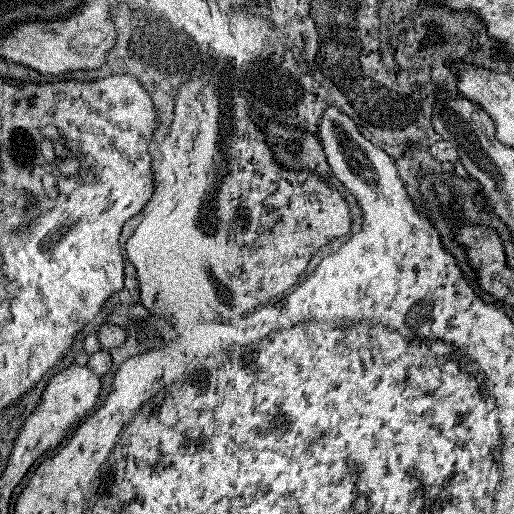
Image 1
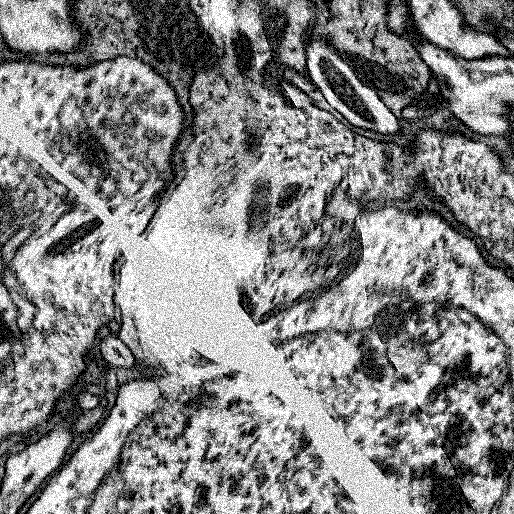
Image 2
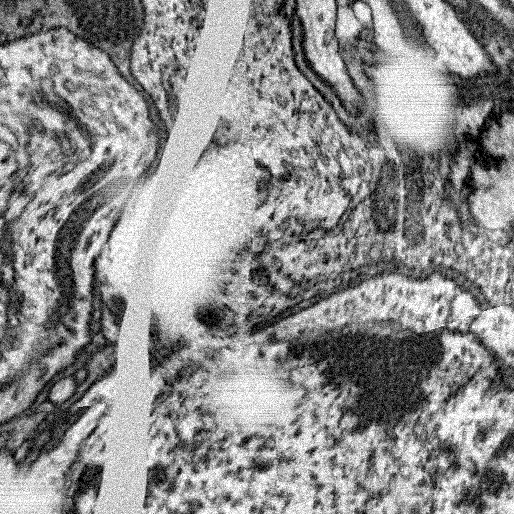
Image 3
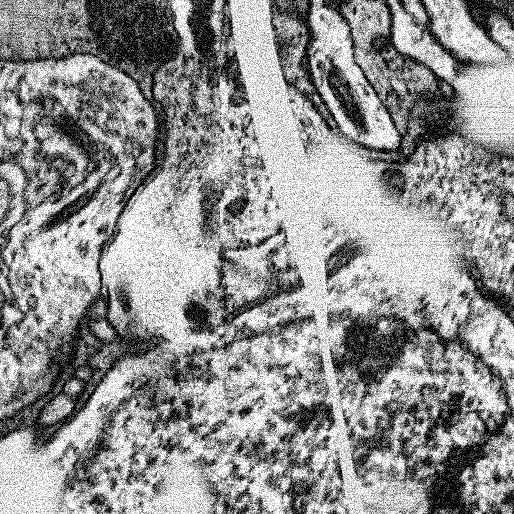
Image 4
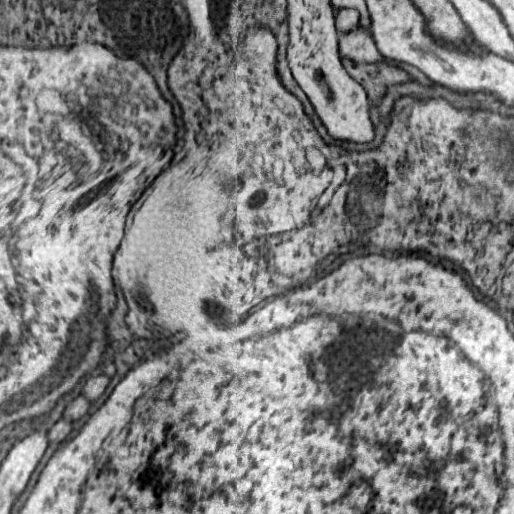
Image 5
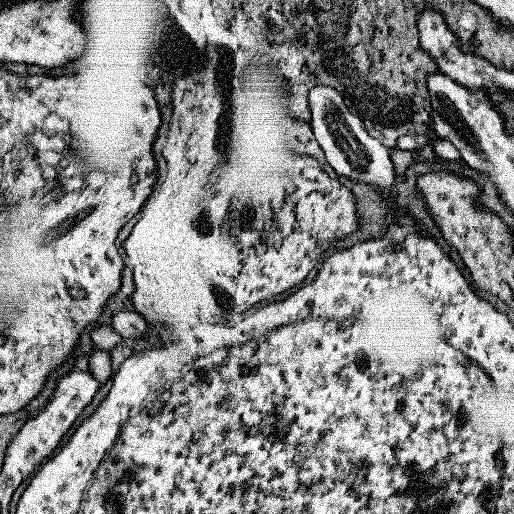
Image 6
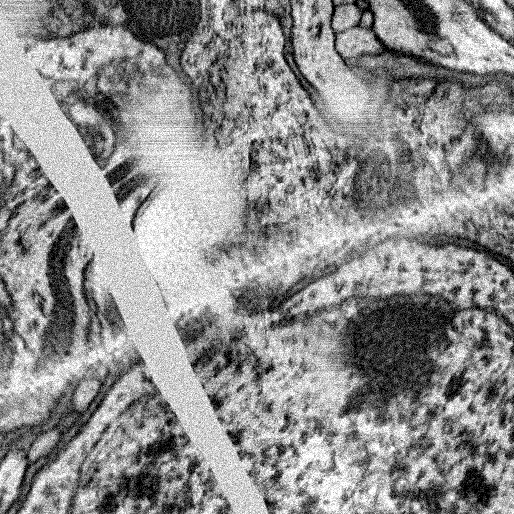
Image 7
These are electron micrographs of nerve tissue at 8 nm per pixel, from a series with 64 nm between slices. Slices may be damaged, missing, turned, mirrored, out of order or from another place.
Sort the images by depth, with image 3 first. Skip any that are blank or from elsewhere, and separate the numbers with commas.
3, 7, 5, 4, 2, 6, 1

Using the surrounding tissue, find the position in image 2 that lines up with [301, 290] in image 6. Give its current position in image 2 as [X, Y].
[317, 297]

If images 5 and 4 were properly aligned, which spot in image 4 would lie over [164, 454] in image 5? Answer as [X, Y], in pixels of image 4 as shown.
[148, 457]

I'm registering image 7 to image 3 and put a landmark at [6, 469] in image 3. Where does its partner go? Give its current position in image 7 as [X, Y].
[11, 485]

